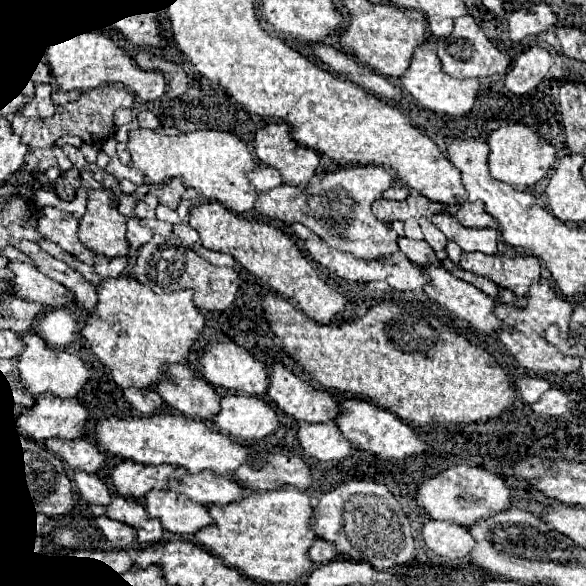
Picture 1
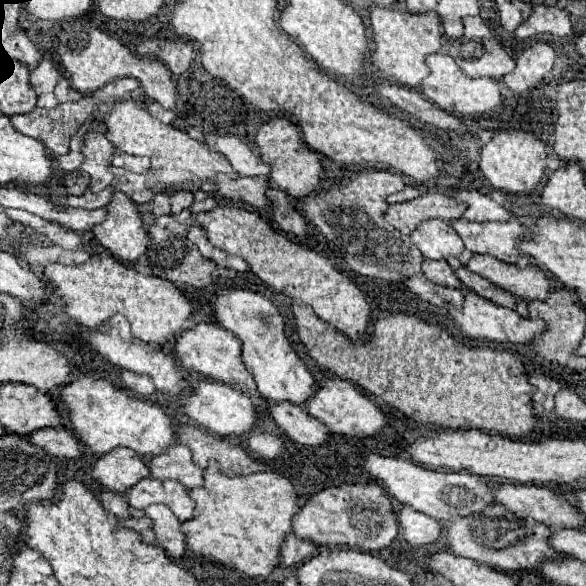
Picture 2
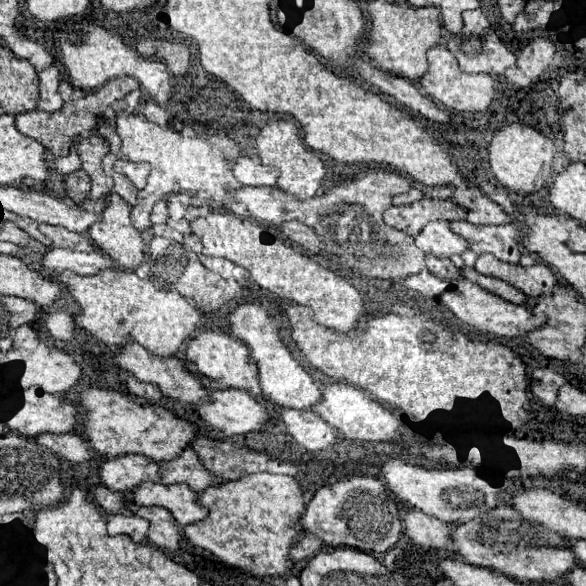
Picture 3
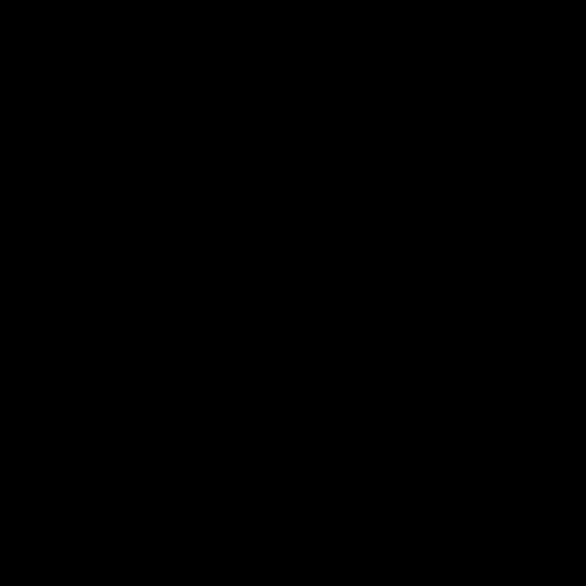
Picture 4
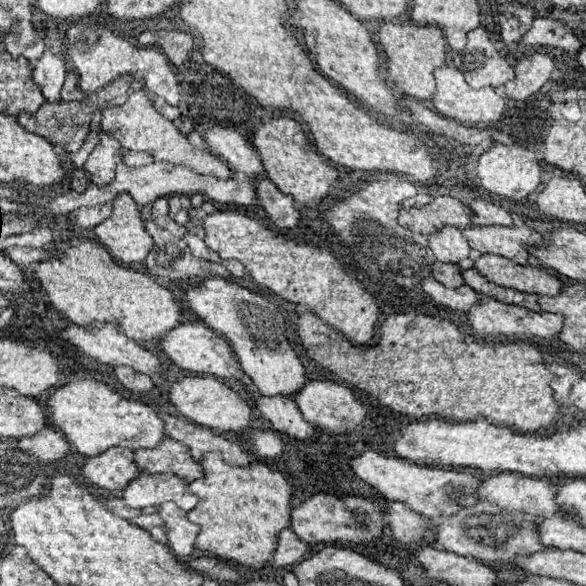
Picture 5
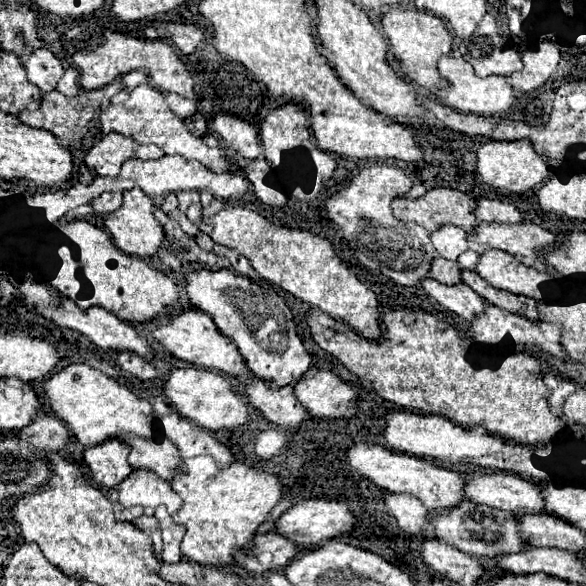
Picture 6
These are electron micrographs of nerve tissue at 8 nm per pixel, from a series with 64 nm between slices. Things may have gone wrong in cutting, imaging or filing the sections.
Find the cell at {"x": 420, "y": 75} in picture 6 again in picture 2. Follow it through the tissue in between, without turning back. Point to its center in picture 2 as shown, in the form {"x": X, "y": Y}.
{"x": 403, "y": 40}

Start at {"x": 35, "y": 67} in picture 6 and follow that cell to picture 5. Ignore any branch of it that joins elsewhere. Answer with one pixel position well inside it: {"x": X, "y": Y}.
{"x": 50, "y": 74}

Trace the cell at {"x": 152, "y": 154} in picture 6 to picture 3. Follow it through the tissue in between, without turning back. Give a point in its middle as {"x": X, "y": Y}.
{"x": 137, "y": 174}

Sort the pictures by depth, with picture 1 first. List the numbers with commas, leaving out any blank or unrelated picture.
1, 3, 2, 5, 6

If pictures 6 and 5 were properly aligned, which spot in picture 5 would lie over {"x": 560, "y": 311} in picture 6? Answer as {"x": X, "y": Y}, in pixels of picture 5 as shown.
{"x": 564, "y": 306}

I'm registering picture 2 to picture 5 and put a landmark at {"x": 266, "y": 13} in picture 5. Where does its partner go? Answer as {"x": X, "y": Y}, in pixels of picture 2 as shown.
{"x": 266, "y": 16}

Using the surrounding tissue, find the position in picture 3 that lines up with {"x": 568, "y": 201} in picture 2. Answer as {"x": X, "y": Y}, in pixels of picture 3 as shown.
{"x": 575, "y": 203}

